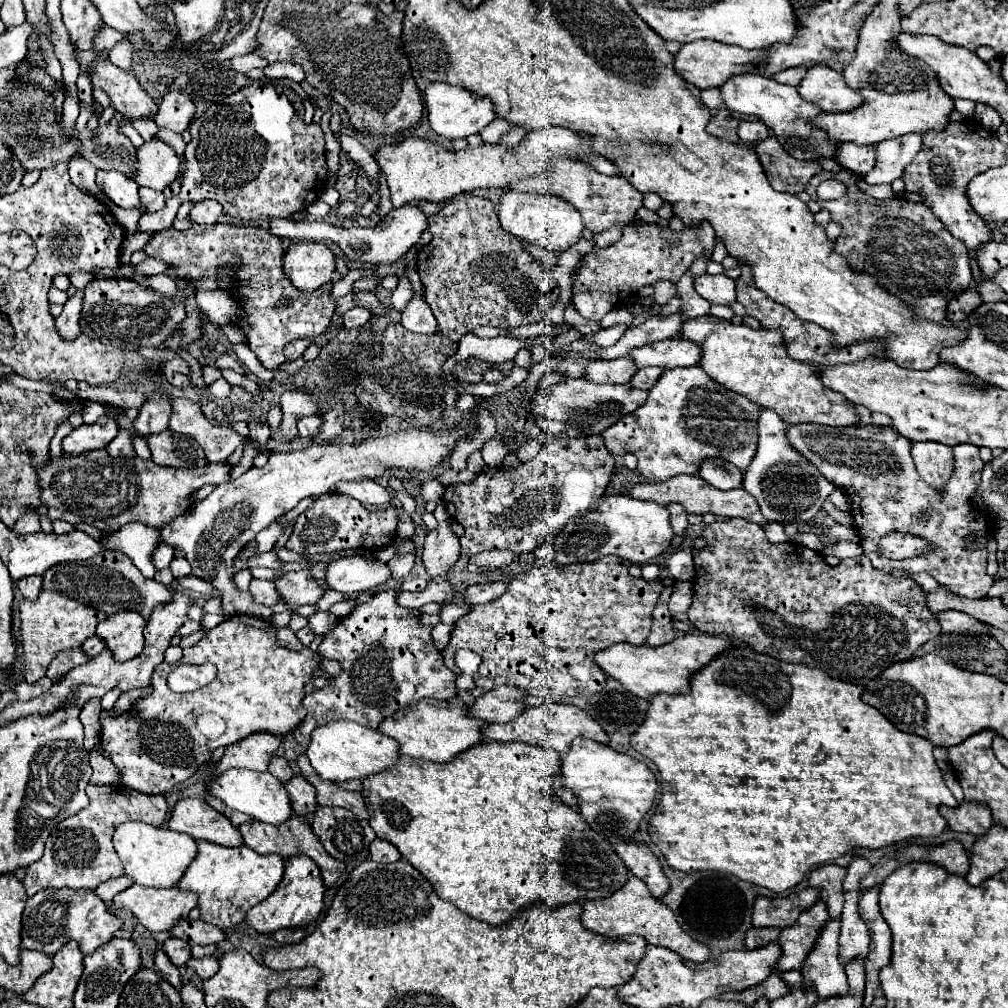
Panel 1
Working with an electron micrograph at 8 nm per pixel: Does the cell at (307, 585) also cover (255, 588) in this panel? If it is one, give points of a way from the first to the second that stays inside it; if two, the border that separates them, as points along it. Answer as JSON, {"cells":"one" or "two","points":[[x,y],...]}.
{"cells":"two","points":[[274,581],[276,589],[279,590],[279,592],[281,593],[282,601]]}

